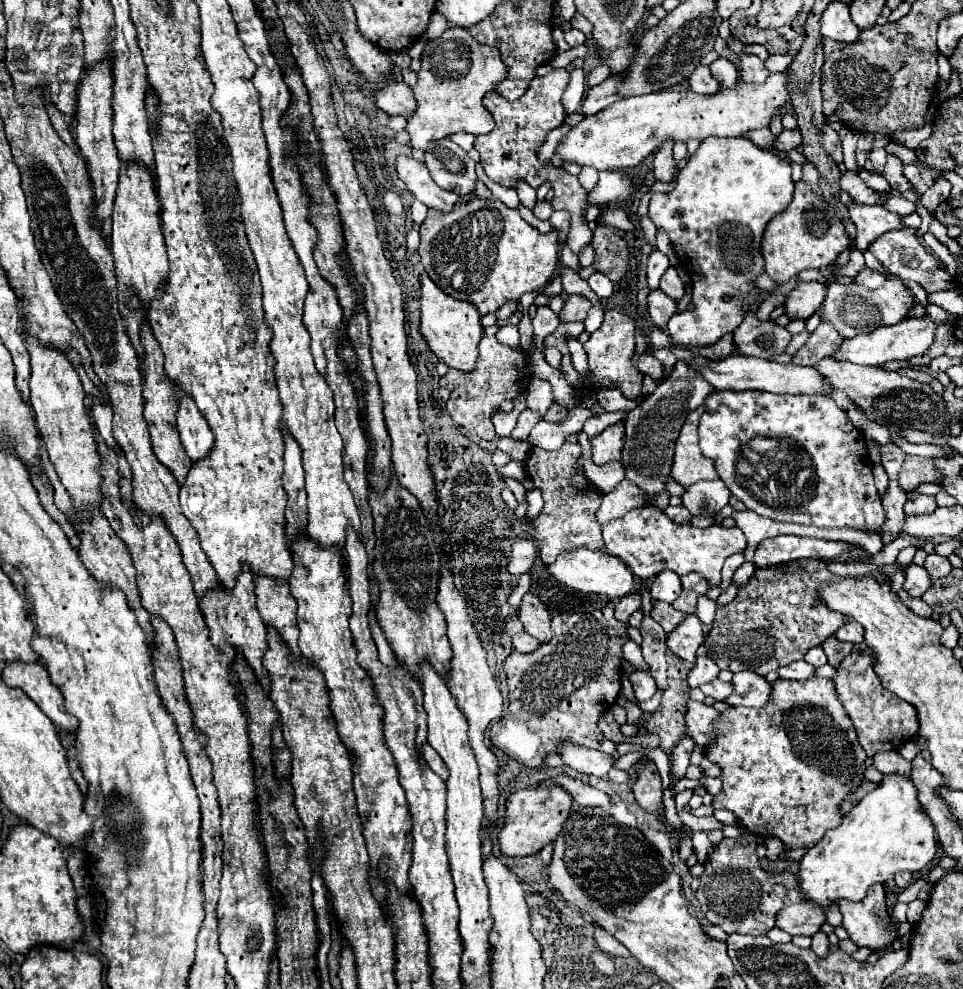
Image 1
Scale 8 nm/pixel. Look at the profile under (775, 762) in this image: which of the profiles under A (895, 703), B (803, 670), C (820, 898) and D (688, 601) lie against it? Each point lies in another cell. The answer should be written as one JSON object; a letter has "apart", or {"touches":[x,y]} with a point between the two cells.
{"A":{"touches":[849,717]},"B":{"touches":[796,680]},"C":{"touches":[827,830]},"D":"apart"}

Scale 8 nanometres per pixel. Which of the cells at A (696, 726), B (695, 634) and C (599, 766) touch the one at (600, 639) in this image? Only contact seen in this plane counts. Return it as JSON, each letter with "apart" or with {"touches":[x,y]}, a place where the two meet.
{"A":"apart","B":"apart","C":{"touches":[581,745]}}

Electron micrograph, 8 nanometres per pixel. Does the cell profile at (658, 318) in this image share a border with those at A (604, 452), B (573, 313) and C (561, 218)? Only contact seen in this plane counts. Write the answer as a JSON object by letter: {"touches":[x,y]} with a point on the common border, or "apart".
{"A":"apart","B":"apart","C":"apart"}

